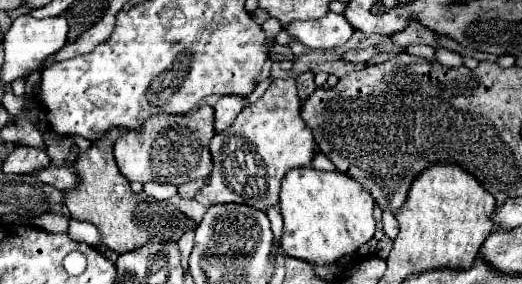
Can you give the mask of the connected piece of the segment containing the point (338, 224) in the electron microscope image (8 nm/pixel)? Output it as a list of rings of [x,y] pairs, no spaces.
[[[312,166],[292,170],[282,180],[280,212],[284,218],[282,250],[286,256],[302,258],[312,264],[336,262],[340,256],[356,252],[374,236],[372,194],[354,178],[338,170],[322,172]]]

